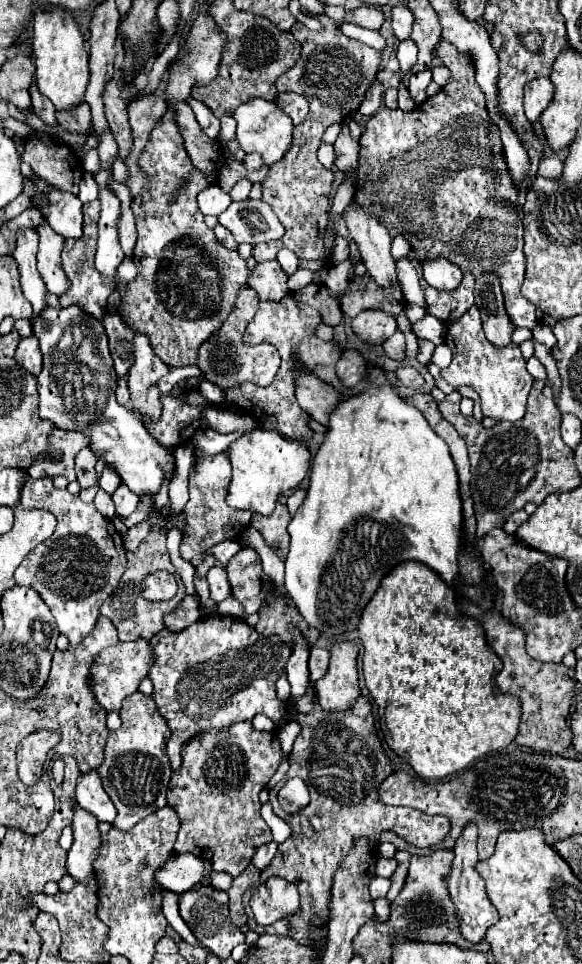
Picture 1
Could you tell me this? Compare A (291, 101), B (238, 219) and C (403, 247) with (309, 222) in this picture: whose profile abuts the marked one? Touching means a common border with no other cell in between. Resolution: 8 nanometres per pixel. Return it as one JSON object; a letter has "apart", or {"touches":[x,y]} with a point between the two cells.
{"A":{"touches":[304,98]},"B":{"touches":[278,220]},"C":"apart"}

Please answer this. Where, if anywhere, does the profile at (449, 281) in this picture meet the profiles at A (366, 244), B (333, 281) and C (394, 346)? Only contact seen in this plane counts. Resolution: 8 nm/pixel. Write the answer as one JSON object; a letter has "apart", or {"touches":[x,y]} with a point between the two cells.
{"A":"apart","B":"apart","C":"apart"}

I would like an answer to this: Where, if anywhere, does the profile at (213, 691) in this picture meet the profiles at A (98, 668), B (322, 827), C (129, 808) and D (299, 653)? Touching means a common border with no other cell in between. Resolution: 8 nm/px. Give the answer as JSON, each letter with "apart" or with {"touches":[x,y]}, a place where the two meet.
{"A":{"touches":[152,657]},"B":{"touches":[285,711]},"C":{"touches":[167,727]},"D":{"touches":[287,660]}}

